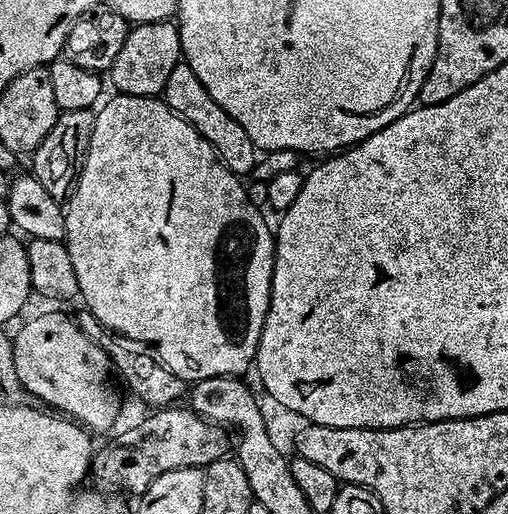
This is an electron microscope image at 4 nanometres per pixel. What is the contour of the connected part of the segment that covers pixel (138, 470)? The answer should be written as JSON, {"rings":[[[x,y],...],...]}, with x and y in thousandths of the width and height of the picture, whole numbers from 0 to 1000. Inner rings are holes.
{"rings":[[[333,790],[301,800],[301,809],[272,819],[262,833],[246,840],[230,839],[219,850],[222,856],[191,887],[187,881],[179,889],[179,932],[189,932],[197,940],[191,944],[205,953],[274,961],[287,955],[305,934],[319,930],[319,922],[335,922],[335,914],[400,914],[413,899],[443,893],[453,879],[451,835],[402,815],[376,792],[354,792]]]}

